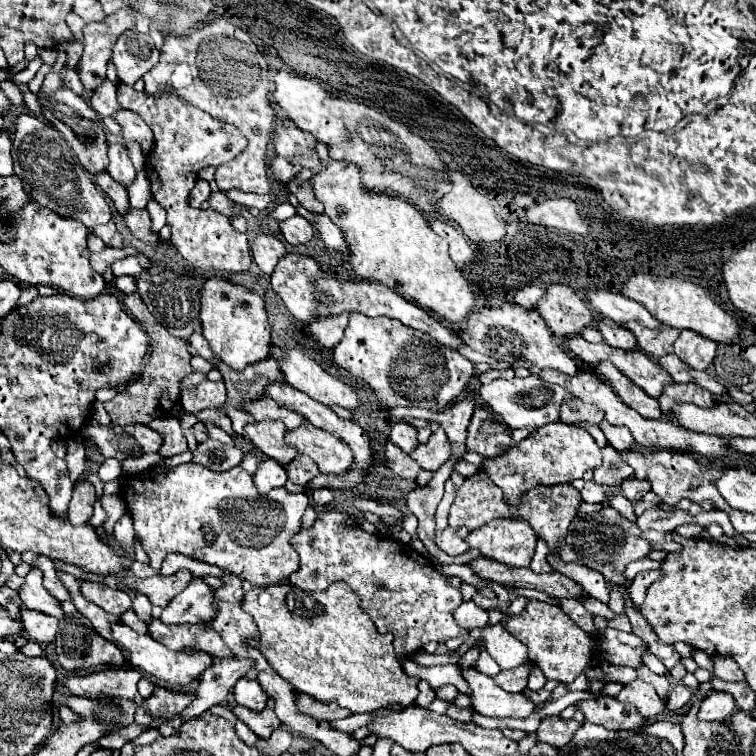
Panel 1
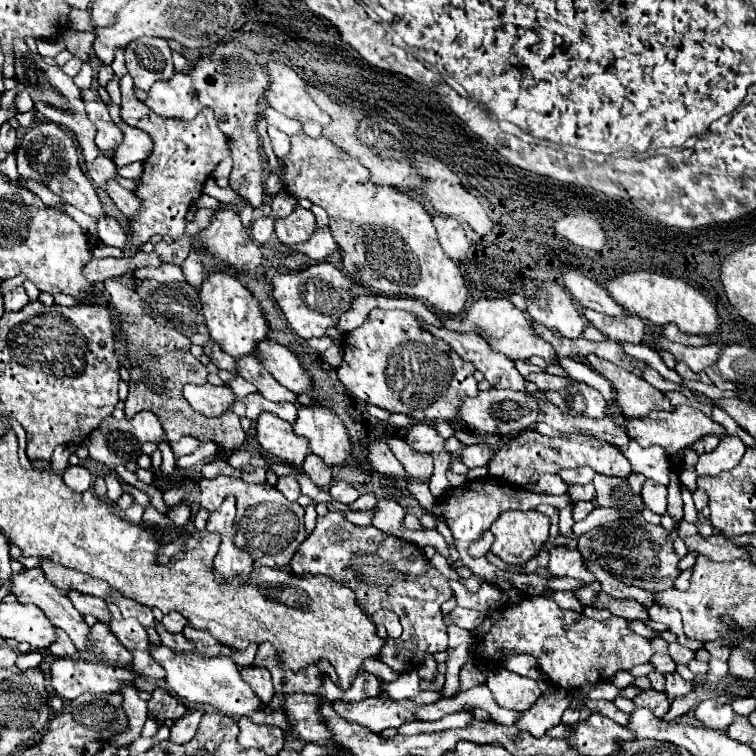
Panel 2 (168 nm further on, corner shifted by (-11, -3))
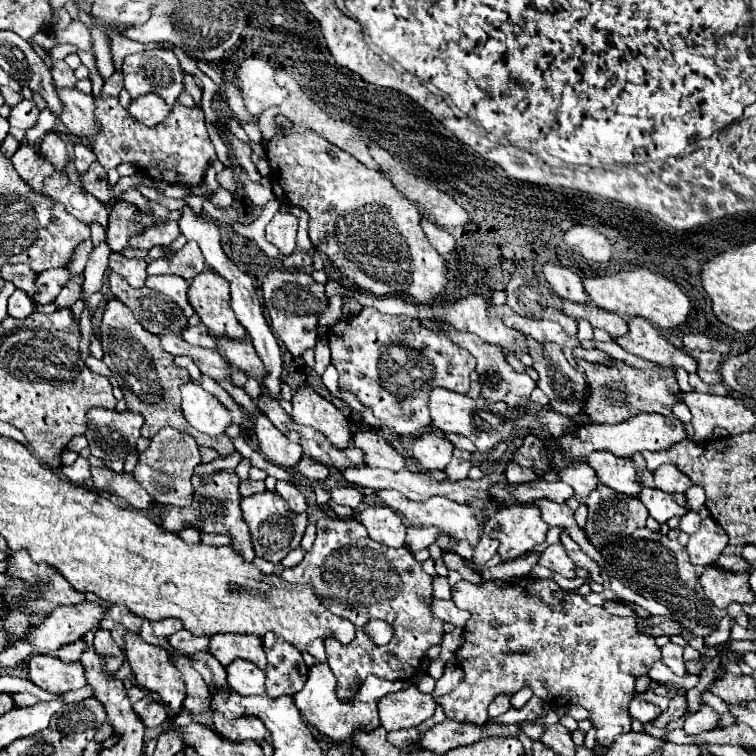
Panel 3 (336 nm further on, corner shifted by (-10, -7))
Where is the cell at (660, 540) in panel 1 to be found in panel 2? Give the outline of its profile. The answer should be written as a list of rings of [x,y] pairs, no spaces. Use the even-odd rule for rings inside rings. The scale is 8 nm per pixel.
[[[696,534],[696,536],[686,538],[684,542],[686,542],[688,550],[696,550],[704,556],[710,556],[712,560],[718,560],[718,562],[730,562],[736,558],[744,558],[744,560],[750,558],[750,554],[742,546],[738,546],[730,540],[724,540],[720,534],[712,534],[708,538]]]

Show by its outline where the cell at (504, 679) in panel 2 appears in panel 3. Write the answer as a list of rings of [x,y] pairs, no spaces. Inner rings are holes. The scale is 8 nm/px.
[[[503,694],[503,696],[499,696],[499,698],[495,698],[495,700],[491,702],[491,706],[489,706],[489,716],[495,718],[495,716],[499,716],[499,714],[505,714],[509,708],[511,708],[511,696]]]

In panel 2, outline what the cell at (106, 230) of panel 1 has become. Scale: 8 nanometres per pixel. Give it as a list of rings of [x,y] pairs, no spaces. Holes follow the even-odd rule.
[[[100,218],[96,222],[96,228],[98,228],[98,238],[108,244],[108,246],[116,246],[116,248],[122,248],[126,244],[126,232],[122,230],[122,226],[114,220],[114,218]]]

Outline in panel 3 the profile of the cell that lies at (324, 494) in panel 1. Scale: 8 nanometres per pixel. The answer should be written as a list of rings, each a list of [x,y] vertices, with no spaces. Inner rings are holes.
[[[333,488],[333,490],[329,490],[329,494],[331,494],[331,500],[335,504],[349,506],[349,508],[355,508],[355,510],[363,502],[363,494],[357,488]]]

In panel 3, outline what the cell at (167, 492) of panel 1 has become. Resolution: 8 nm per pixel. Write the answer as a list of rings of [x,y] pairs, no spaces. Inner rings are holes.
[[[257,492],[253,496],[245,496],[241,498],[241,512],[243,512],[243,520],[247,522],[249,530],[251,530],[251,542],[255,548],[255,554],[259,558],[265,558],[269,562],[281,562],[293,548],[299,546],[303,534],[305,534],[305,526],[307,526],[307,514],[295,514],[289,510],[287,502],[283,502],[283,498],[277,492]]]

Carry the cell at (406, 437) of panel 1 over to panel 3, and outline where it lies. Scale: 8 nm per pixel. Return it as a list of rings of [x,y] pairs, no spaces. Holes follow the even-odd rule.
[[[425,432],[415,438],[411,456],[419,462],[421,468],[429,472],[445,470],[445,466],[453,458],[453,444],[447,438],[437,436],[435,432]]]

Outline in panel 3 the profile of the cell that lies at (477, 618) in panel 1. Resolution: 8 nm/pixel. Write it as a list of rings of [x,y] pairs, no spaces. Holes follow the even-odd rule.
[[[433,600],[431,602],[431,606],[433,606],[433,616],[435,618],[439,618],[439,620],[443,620],[443,622],[451,622],[451,624],[455,624],[457,628],[463,628],[465,624],[467,624],[467,618],[471,618],[471,614],[467,614],[465,610],[459,610],[455,604],[453,604],[453,600],[449,600],[449,602],[445,602],[445,600]]]

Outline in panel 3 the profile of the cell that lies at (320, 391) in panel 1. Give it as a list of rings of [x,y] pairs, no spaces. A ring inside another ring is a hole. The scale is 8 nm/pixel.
[[[245,336],[241,342],[231,338],[219,338],[217,348],[219,348],[219,354],[223,354],[223,358],[235,364],[237,370],[243,370],[247,376],[263,384],[263,378],[267,376],[267,368],[263,366],[263,360],[259,358],[251,338]]]

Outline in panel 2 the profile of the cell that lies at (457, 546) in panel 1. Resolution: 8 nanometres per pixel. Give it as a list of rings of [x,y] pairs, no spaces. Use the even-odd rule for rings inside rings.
[[[488,530],[488,532],[484,532],[484,538],[480,538],[478,542],[474,542],[472,546],[470,546],[470,556],[486,556],[488,552],[490,552],[490,546],[492,546],[492,542],[494,542],[494,536],[492,536],[492,532]]]

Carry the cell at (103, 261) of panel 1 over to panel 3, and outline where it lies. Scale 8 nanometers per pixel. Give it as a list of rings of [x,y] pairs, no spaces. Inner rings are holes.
[[[117,298],[107,300],[105,304],[105,312],[103,312],[103,320],[101,320],[101,346],[103,346],[103,362],[111,368],[111,372],[115,374],[119,388],[125,394],[125,402],[129,410],[137,410],[139,414],[143,414],[145,424],[141,428],[141,434],[147,438],[153,438],[161,428],[165,426],[173,426],[173,428],[181,428],[183,432],[189,432],[195,442],[199,446],[209,446],[215,448],[223,458],[235,452],[235,444],[233,438],[229,436],[219,436],[219,438],[211,438],[207,434],[201,434],[197,430],[191,430],[191,426],[187,426],[187,420],[183,418],[181,412],[181,392],[179,388],[187,382],[191,382],[191,376],[185,368],[179,368],[173,362],[173,354],[167,354],[159,342],[159,336],[147,332],[131,314],[131,310],[119,302]]]

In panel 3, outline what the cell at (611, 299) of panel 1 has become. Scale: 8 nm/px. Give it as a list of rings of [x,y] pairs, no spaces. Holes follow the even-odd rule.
[[[545,264],[543,274],[545,274],[545,280],[551,284],[551,288],[555,290],[555,294],[561,296],[563,300],[589,302],[587,292],[583,290],[583,280],[573,270],[555,266],[555,264]]]

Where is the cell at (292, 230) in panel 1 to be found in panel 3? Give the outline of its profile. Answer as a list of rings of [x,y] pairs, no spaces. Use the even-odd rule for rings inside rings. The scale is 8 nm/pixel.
[[[277,212],[273,220],[267,224],[267,240],[279,248],[281,254],[289,256],[297,250],[297,224],[299,218],[291,212]]]

